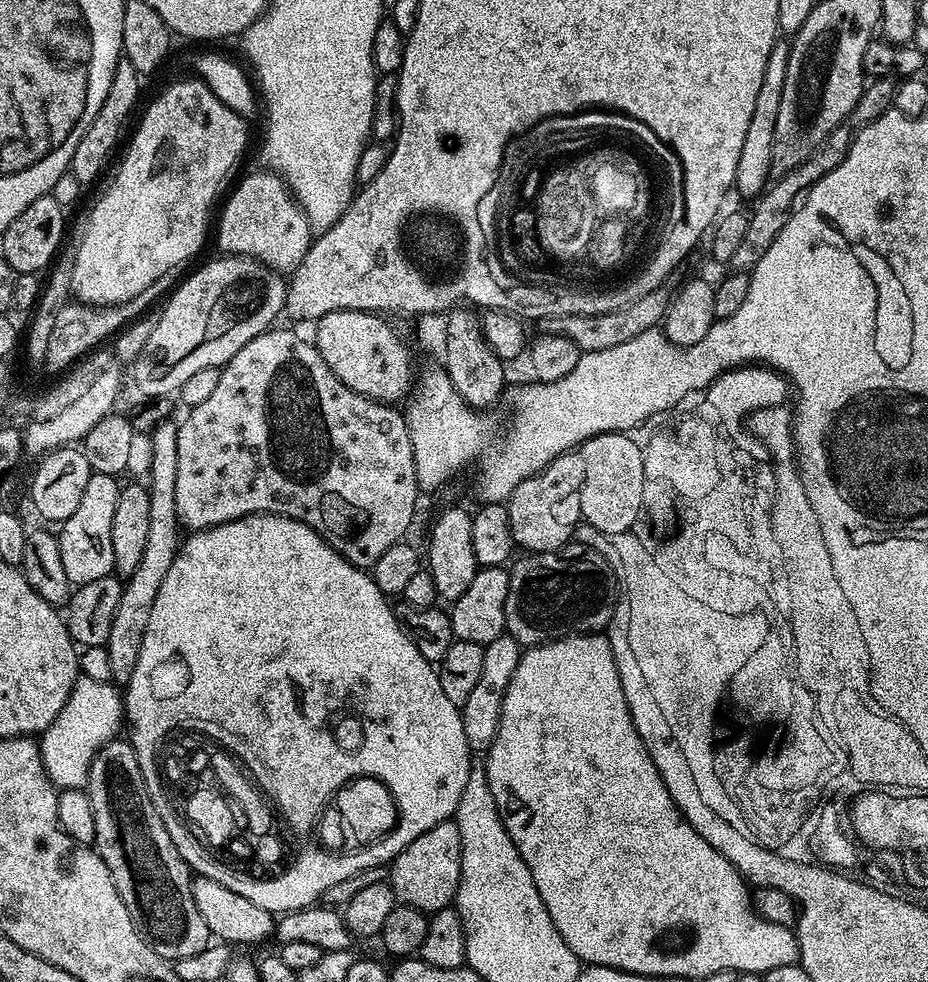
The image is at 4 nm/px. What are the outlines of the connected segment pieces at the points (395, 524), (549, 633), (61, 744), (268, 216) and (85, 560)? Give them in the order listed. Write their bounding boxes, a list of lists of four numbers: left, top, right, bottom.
[[177,330,418,570],[504,542,618,646],[40,674,126,789],[216,171,314,274],[58,472,121,586]]

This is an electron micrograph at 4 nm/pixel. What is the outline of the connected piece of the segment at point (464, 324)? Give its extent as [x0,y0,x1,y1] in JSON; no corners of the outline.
[442,306,505,410]

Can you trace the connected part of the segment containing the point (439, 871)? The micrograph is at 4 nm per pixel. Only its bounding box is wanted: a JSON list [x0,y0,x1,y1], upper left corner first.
[390,819,462,912]

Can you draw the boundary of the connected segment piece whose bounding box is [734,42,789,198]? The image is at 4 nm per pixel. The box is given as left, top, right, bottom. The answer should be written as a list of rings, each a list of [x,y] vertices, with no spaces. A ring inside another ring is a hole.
[[[777,42],[772,47],[766,62],[766,74],[762,87],[758,89],[758,99],[754,102],[754,114],[750,114],[750,126],[746,126],[746,138],[742,142],[742,154],[738,154],[738,170],[734,185],[735,195],[756,198],[769,187],[772,176],[772,155],[774,154],[774,125],[778,123],[778,106],[782,102],[782,86],[786,82],[789,45]]]

